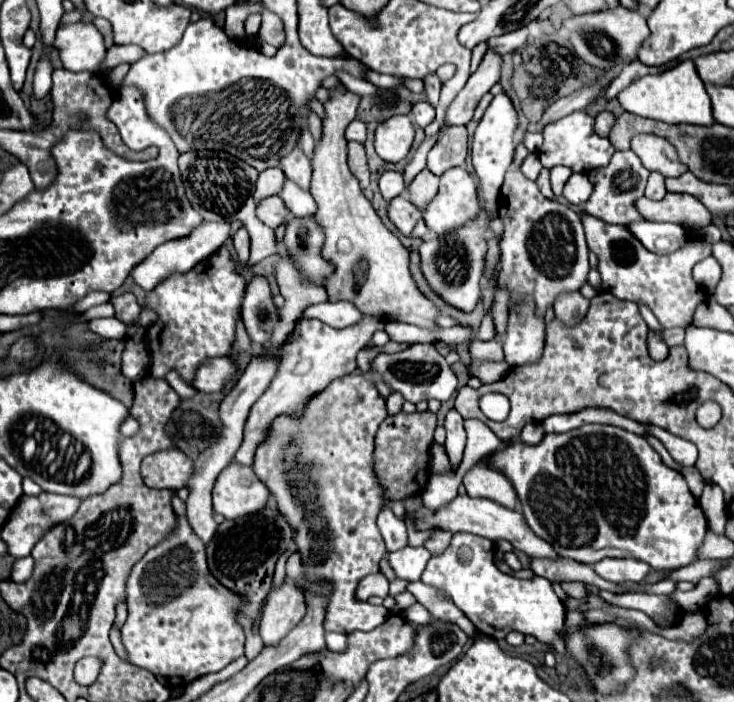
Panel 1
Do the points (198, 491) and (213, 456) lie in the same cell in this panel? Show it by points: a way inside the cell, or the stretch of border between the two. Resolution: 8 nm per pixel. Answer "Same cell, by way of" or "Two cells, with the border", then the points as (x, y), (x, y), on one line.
Same cell, by way of (208, 474)

